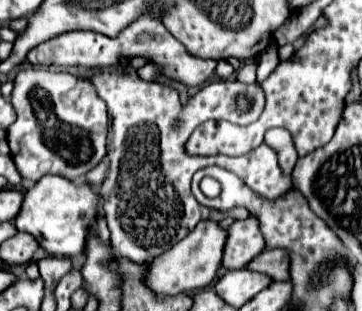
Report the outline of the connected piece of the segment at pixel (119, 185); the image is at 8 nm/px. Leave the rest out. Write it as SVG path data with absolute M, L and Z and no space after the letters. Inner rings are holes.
M120 61L118 67L114 69L104 69L100 73L96 73L92 77L92 83L96 87L96 93L106 101L108 105L108 117L110 117L110 131L108 131L108 175L104 179L104 183L98 189L98 197L102 199L102 209L108 221L108 229L110 229L110 237L112 237L112 245L116 247L116 251L130 259L132 263L144 263L154 255L160 255L164 249L174 247L180 239L184 239L202 219L208 219L208 215L218 215L220 219L226 217L234 217L240 219L236 215L238 209L232 209L230 213L220 213L216 209L208 209L204 205L200 205L192 191L190 191L190 181L192 175L208 165L218 165L218 167L226 167L232 169L238 177L242 177L246 181L246 185L250 185L256 193L260 193L262 197L270 197L276 199L280 197L280 193L286 193L292 187L292 179L288 179L288 175L282 173L280 165L278 165L278 157L276 151L268 145L260 145L256 151L250 151L244 157L226 157L226 155L218 155L218 157L190 157L184 153L184 143L188 141L190 133L204 121L208 119L230 119L230 117L258 117L264 109L264 91L256 85L244 85L238 81L214 81L210 85L206 85L200 91L200 101L195 101L193 96L186 105L180 103L178 99L178 91L174 91L172 87L164 87L156 81L142 81L138 79L136 71L128 67L128 61ZM238 95L248 97L250 101L250 109L248 111L238 111L236 107L236 99Z

